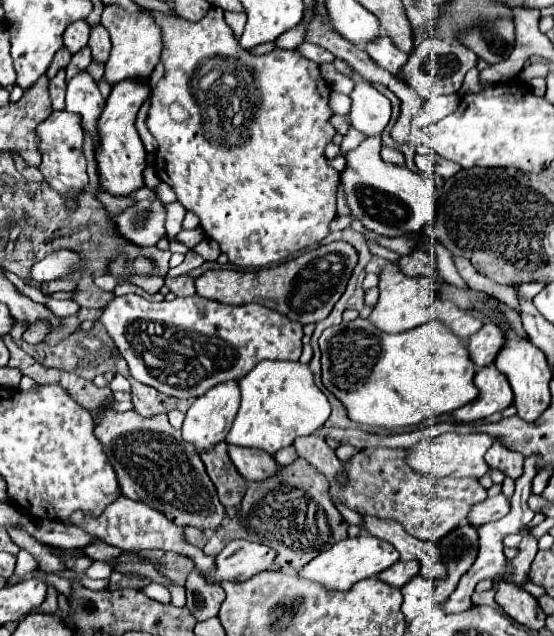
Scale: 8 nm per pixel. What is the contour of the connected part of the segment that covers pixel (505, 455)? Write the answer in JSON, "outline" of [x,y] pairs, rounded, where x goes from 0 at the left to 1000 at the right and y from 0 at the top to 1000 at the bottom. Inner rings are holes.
{"outline":[[[894,687],[883,712],[875,715],[875,725],[883,725],[883,734],[897,734],[912,747],[933,753],[933,747],[940,747],[948,719],[940,719],[940,712],[933,712],[933,709],[915,706],[915,700],[904,700],[904,690]]]}

